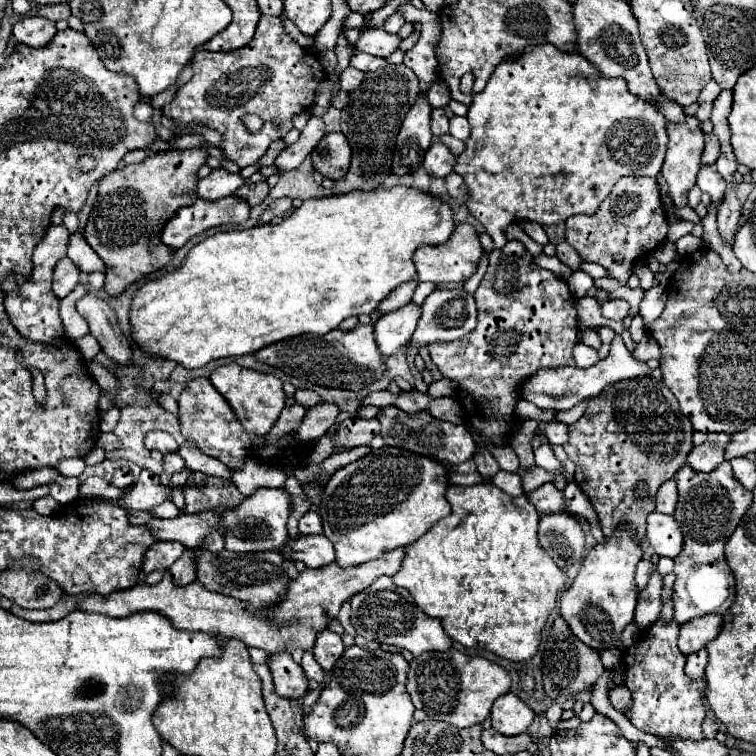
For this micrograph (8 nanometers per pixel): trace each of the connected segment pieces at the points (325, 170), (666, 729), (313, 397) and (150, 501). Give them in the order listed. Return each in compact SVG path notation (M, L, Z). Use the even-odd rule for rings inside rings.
M327 133L321 143L313 149L311 161L315 171L319 171L327 179L345 177L351 163L351 147L343 133Z
M657 619L649 633L643 635L639 643L633 643L623 653L623 665L627 669L625 685L633 693L633 707L627 719L641 731L665 739L693 739L701 741L701 723L705 719L703 691L705 681L691 681L683 673L685 655L677 649L679 625L675 621L663 623Z
M299 389L293 397L295 397L295 403L301 403L305 409L311 409L311 407L315 407L315 405L323 403L321 395L317 395L315 391L305 391L305 389Z
M141 469L141 475L137 479L137 485L133 485L131 493L121 499L121 505L133 507L133 511L143 511L143 509L153 509L161 505L165 499L171 499L177 487L167 487L159 481L159 475L155 475L149 469Z

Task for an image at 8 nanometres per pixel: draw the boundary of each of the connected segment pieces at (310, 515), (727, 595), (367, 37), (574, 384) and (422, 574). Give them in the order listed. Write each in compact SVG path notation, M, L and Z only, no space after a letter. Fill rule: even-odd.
M307 511L301 519L299 519L299 531L303 535L315 535L321 533L321 517L315 511Z
M723 461L711 473L697 473L685 463L675 477L679 489L679 501L673 517L681 525L685 547L675 559L675 585L673 585L673 609L679 625L703 617L709 613L723 615L735 601L735 577L727 567L723 549L737 523L751 507L753 493L745 489L733 475L729 461Z
M363 29L361 37L355 43L355 49L377 57L389 57L393 51L399 49L399 45L399 35L389 35L385 29Z
M615 335L613 343L611 343L611 351L607 355L607 359L599 361L597 365L589 367L589 369L579 369L579 367L563 367L557 371L539 371L537 375L533 375L529 379L529 383L525 383L525 387L521 387L521 395L535 403L541 409L555 409L555 411L565 411L575 407L581 399L585 397L595 397L599 395L607 385L617 383L621 379L635 379L635 377L645 377L649 375L651 369L647 367L647 363L641 363L637 359L633 359L633 355L629 353L625 341L621 335Z
M493 483L469 487L449 485L445 497L451 503L451 515L437 521L429 533L407 547L401 571L393 575L393 581L405 587L429 617L439 617L447 635L457 643L487 649L513 663L529 661L537 653L547 617L557 607L559 593L565 591L567 585L567 575L551 561L545 549L539 547L539 513L525 495L511 497Z

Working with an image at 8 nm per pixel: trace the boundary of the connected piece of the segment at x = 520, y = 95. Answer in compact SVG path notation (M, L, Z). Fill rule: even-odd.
M533 45L527 47L517 59L509 59L503 61L495 67L493 75L487 81L487 87L477 93L473 97L473 103L469 105L469 113L467 113L469 125L471 125L471 135L467 139L465 151L457 157L457 165L455 165L455 173L459 173L469 191L471 191L471 199L467 201L469 211L485 225L487 233L493 237L495 241L495 249L501 249L507 243L505 237L505 229L511 223L517 221L535 221L539 225L557 225L561 221L567 221L571 215L595 215L597 207L603 203L603 199L611 193L613 185L625 177L625 175L647 175L647 177L659 177L663 159L665 159L665 145L667 145L667 127L665 127L665 119L661 117L661 113L653 107L653 103L647 103L643 99L637 99L629 93L627 85L623 79L605 79L599 75L599 71L579 53L563 53L553 45Z

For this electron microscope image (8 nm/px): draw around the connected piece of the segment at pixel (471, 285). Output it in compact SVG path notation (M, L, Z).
M484 253L481 259L481 263L479 263L479 267L477 268L475 275L470 277L464 284L464 289L468 294L473 295L475 293L486 273L487 267L488 259L486 257L486 254Z

